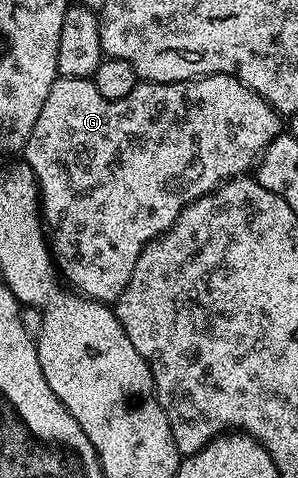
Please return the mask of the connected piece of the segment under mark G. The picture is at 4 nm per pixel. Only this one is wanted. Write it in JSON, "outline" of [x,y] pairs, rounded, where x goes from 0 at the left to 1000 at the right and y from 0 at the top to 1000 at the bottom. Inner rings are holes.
{"outline":[[[674,157],[664,165],[614,165],[594,174],[470,169],[443,192],[396,211],[369,211],[342,203],[342,195],[329,195],[329,186],[309,176],[305,163],[191,161],[181,178],[168,178],[168,195],[154,195],[154,220],[141,220],[141,236],[128,236],[128,253],[114,253],[114,270],[87,295],[74,333],[101,345],[121,385],[134,389],[141,456],[168,485],[174,538],[211,590],[289,626],[319,626],[326,634],[386,636],[403,623],[409,605],[423,605],[436,588],[436,571],[450,571],[450,554],[477,525],[490,521],[490,513],[544,487],[557,487],[570,471],[584,471],[597,446],[624,437],[624,429],[705,404],[721,391],[742,391],[765,374],[829,368],[856,351],[872,326],[906,303],[906,295],[919,295],[946,280],[940,257],[946,257],[946,243],[889,207],[866,203],[852,186],[812,178],[812,169],[768,157]]]}

